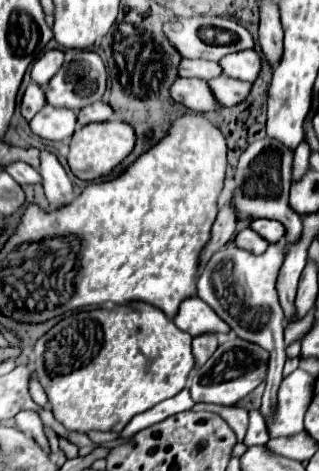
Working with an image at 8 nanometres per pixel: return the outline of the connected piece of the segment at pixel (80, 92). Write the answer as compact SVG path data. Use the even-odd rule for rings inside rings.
M80 49L68 51L68 53L66 53L64 65L52 77L52 81L48 83L46 101L50 105L54 105L54 107L66 107L66 109L72 109L74 113L78 113L82 107L92 105L92 103L96 103L96 101L102 99L102 95L106 91L106 79L108 79L108 75L106 75L106 65L102 63L102 59L100 59L98 53L94 53L94 51L80 51ZM82 53L88 53L88 55L82 55Z

